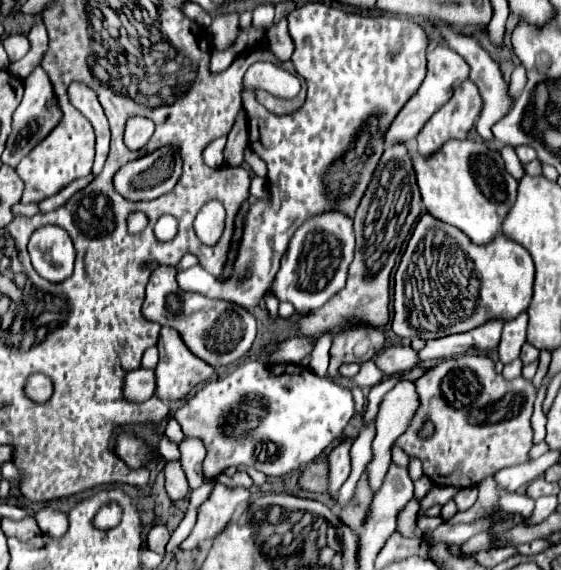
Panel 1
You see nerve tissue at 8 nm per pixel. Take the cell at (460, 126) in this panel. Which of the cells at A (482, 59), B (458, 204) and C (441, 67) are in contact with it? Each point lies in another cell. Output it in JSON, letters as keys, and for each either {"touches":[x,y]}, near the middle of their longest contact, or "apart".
{"A":{"touches":[481,100]},"B":{"touches":[440,146]},"C":{"touches":[438,109]}}

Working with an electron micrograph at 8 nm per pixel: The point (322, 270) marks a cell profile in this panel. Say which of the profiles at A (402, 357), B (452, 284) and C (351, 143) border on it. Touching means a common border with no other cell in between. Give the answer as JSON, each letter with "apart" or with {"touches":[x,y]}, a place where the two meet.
{"A":"apart","B":"apart","C":{"touches":[297,229]}}

